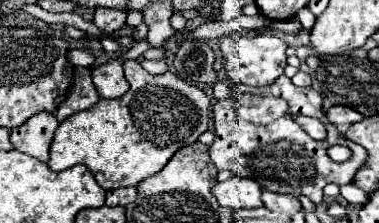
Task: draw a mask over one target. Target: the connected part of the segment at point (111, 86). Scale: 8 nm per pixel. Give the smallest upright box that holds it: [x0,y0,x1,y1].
[91,39,150,100]

